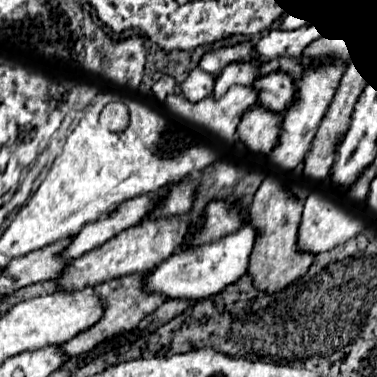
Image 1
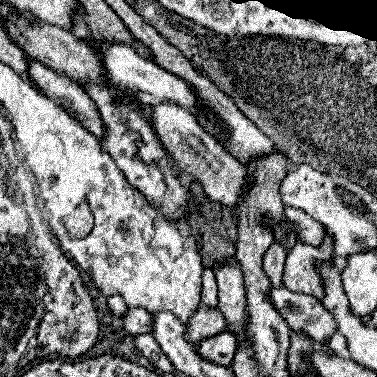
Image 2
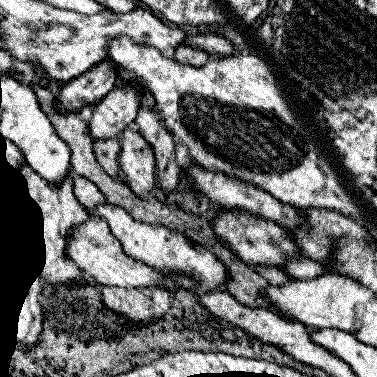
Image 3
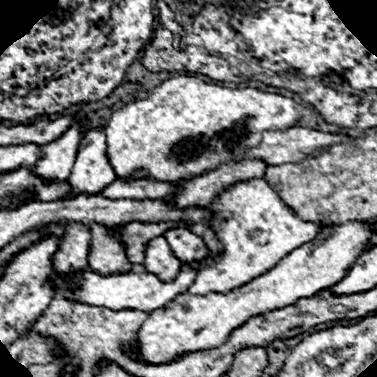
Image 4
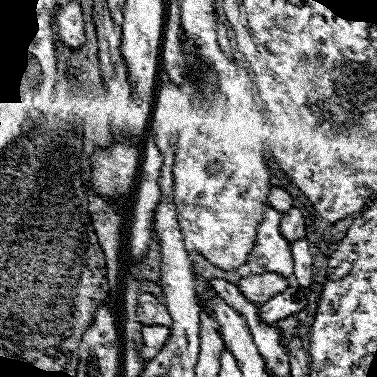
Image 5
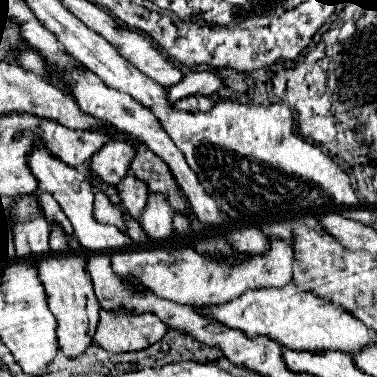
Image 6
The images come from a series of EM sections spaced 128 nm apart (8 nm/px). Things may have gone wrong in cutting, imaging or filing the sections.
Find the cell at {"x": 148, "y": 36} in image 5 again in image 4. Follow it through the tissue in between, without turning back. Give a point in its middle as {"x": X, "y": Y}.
{"x": 145, "y": 292}

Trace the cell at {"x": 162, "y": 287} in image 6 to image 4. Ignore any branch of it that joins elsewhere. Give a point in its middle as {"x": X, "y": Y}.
{"x": 257, "y": 227}

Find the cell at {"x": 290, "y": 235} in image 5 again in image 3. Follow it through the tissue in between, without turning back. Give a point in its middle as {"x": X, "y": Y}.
{"x": 186, "y": 54}

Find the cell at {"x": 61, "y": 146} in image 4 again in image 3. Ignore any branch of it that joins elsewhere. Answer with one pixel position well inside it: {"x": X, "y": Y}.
{"x": 214, "y": 46}

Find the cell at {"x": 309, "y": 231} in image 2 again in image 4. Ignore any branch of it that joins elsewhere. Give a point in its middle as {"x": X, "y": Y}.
{"x": 108, "y": 257}

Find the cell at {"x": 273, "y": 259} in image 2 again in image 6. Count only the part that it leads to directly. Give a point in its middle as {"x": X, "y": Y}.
{"x": 135, "y": 194}

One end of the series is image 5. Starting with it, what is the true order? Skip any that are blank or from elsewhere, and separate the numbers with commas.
5, 2, 1, 3, 6, 4

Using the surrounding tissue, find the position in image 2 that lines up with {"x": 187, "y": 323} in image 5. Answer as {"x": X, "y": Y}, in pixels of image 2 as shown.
{"x": 263, "y": 299}

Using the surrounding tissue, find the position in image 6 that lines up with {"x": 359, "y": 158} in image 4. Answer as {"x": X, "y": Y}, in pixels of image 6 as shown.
{"x": 363, "y": 268}

